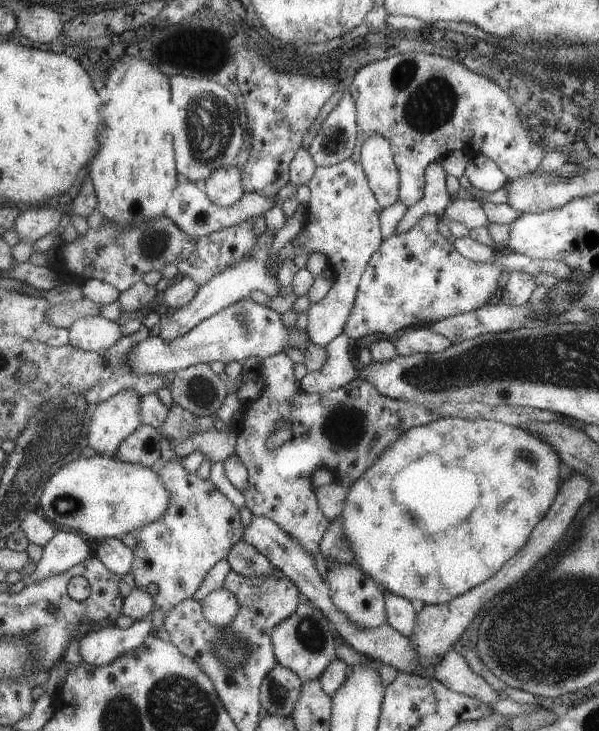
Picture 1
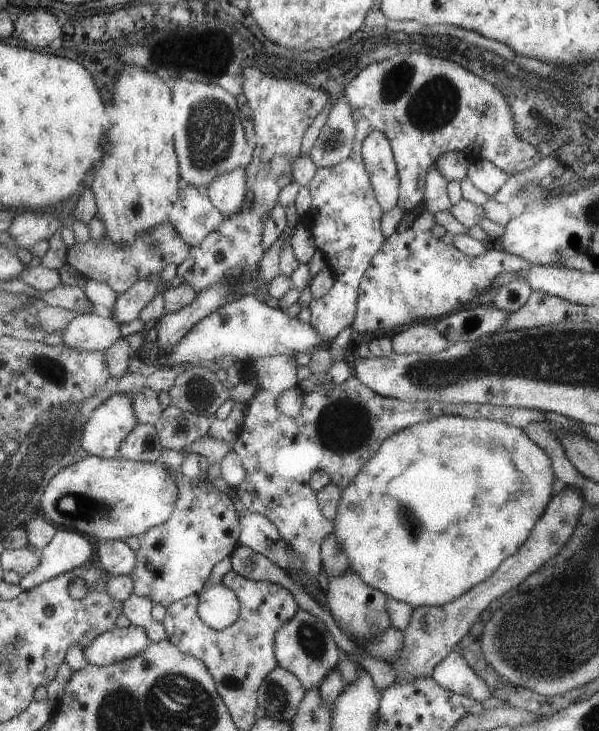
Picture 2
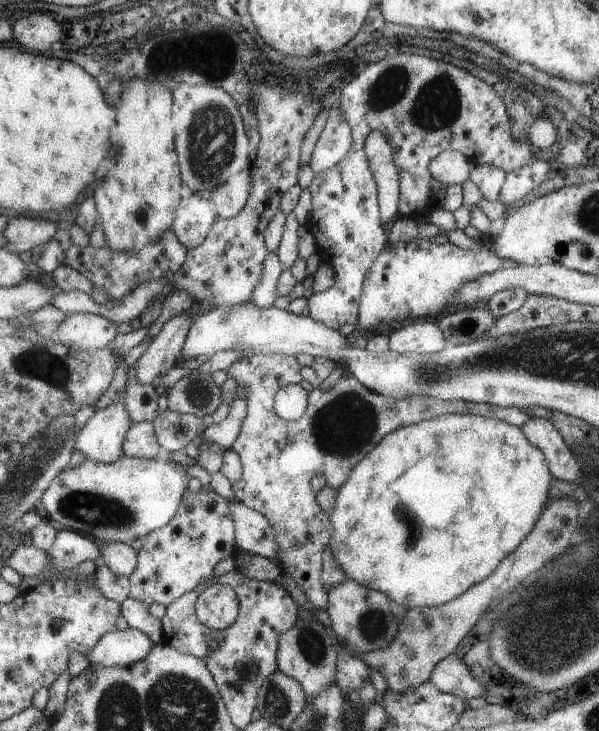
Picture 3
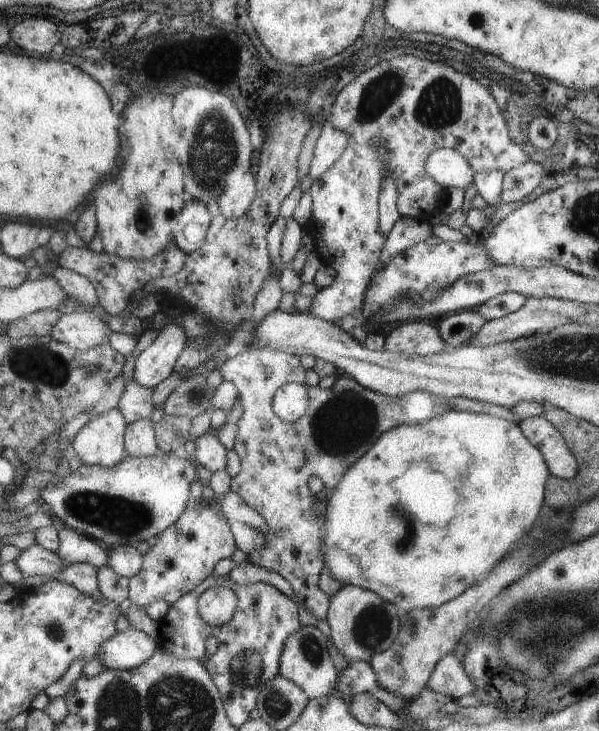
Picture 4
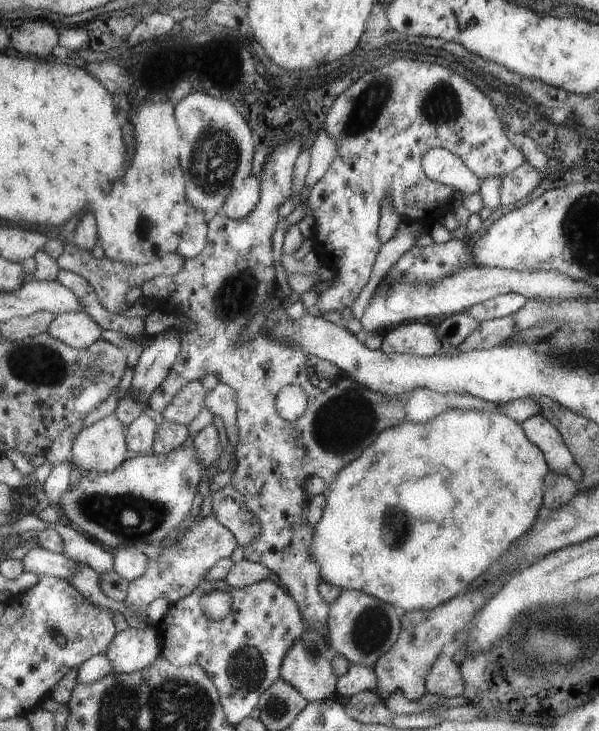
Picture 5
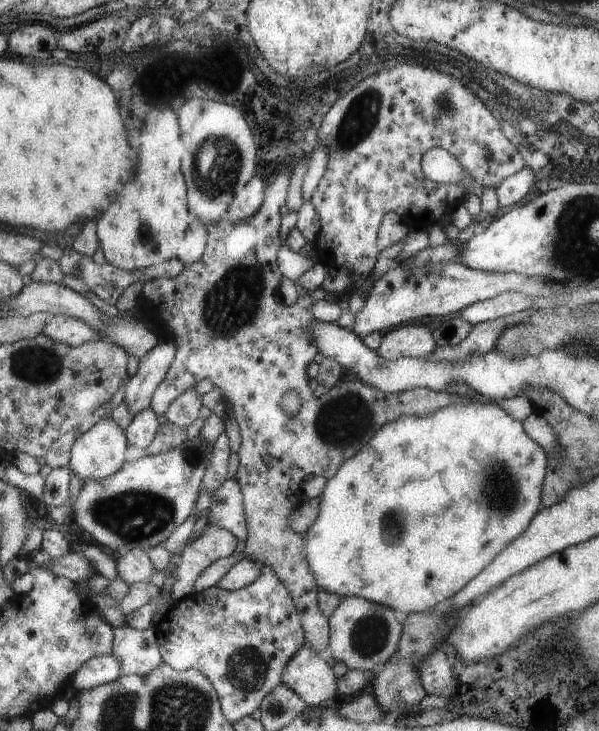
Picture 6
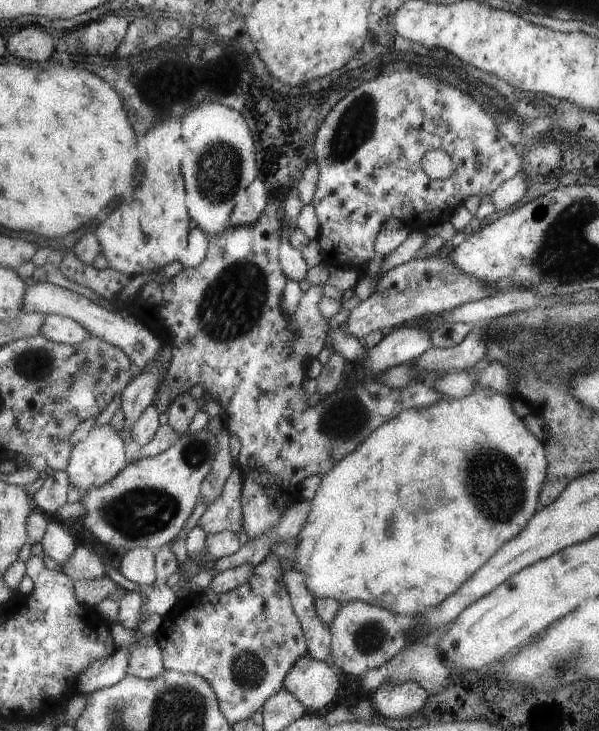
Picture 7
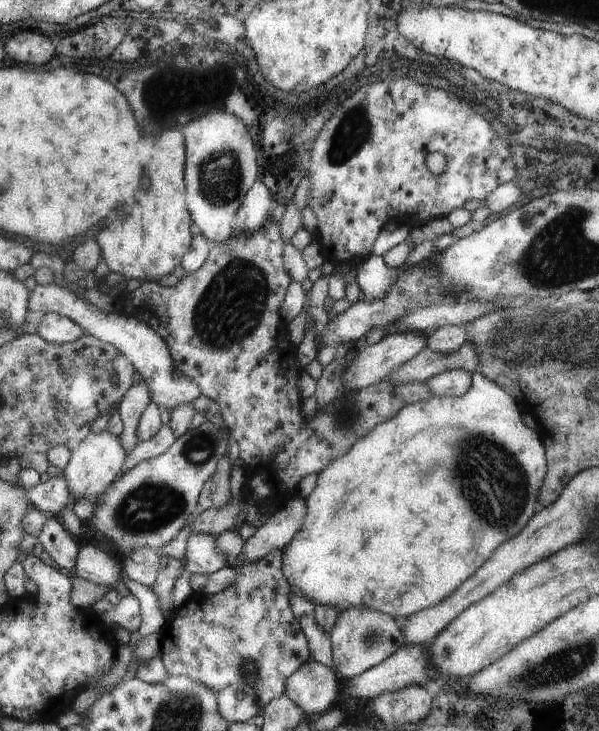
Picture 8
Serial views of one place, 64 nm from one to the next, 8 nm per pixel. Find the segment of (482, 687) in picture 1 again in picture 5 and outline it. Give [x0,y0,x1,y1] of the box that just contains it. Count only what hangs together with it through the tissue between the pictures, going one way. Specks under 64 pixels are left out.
[426,653,464,697]

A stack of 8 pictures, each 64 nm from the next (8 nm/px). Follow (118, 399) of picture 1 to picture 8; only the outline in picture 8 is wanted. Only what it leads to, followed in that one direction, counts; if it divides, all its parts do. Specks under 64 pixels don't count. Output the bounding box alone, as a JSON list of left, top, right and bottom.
[63,429,127,500]

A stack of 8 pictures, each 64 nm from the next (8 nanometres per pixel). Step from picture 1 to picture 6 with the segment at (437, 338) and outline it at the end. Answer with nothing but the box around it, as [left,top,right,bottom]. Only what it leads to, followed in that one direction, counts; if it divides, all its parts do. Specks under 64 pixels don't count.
[376,326,438,360]

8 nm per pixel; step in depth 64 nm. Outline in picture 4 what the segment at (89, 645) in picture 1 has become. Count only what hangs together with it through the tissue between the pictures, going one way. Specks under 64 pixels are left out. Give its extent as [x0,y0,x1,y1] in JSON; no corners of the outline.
[95,628,159,670]

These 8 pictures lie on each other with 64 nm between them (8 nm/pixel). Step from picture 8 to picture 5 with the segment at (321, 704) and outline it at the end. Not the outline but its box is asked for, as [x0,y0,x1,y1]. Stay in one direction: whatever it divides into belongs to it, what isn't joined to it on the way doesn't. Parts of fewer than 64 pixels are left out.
[281,629,338,702]

